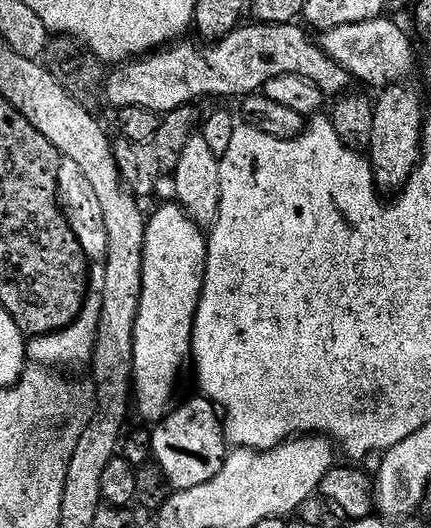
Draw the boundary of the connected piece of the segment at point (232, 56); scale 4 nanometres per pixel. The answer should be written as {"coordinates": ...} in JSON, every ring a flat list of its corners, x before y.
{"coordinates":[[249,22,216,43,170,43,144,58,116,65,103,84,103,96,105,94,117,110,142,108,168,114,196,105,196,100,204,96,252,96,260,93,271,78,279,78,279,74,299,74,303,78,311,78,311,82,315,82,315,86,319,86,319,90,329,98,348,93,351,88,349,72,335,58,328,56,320,43,314,37,312,40,301,26,297,22]]}

